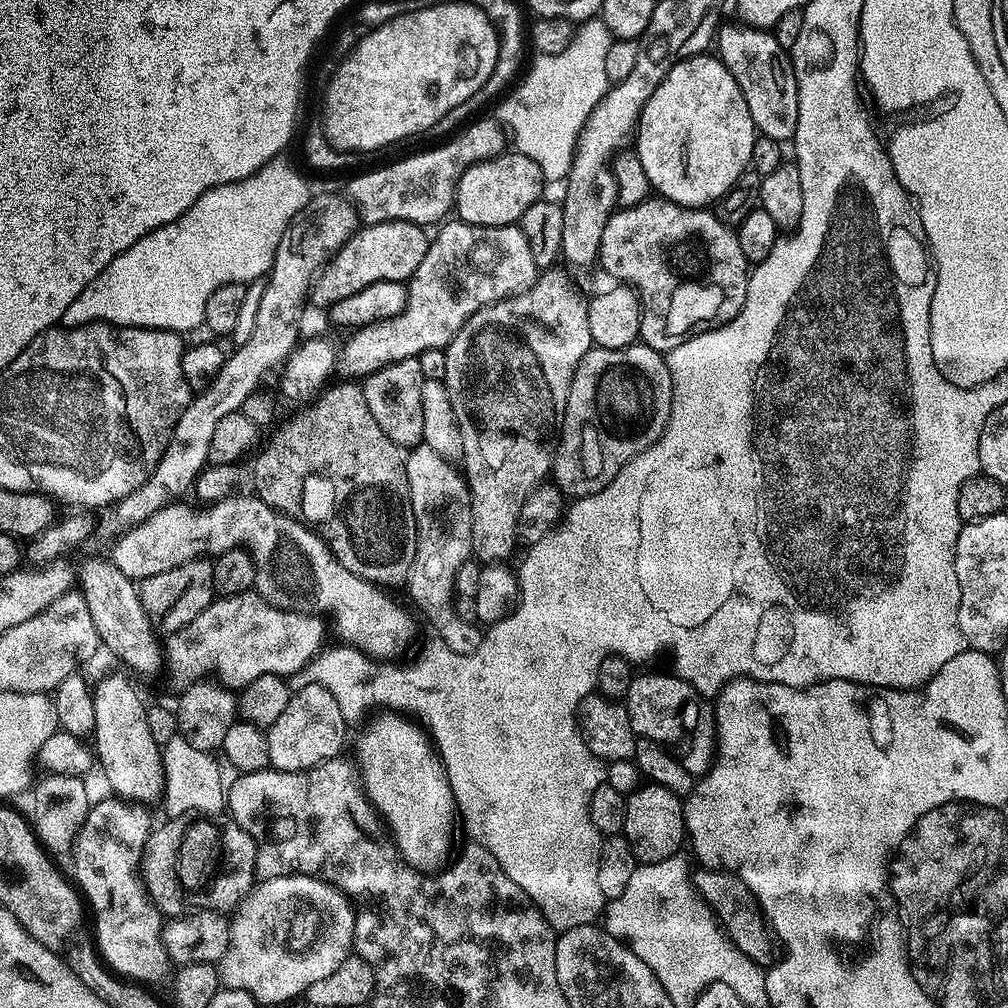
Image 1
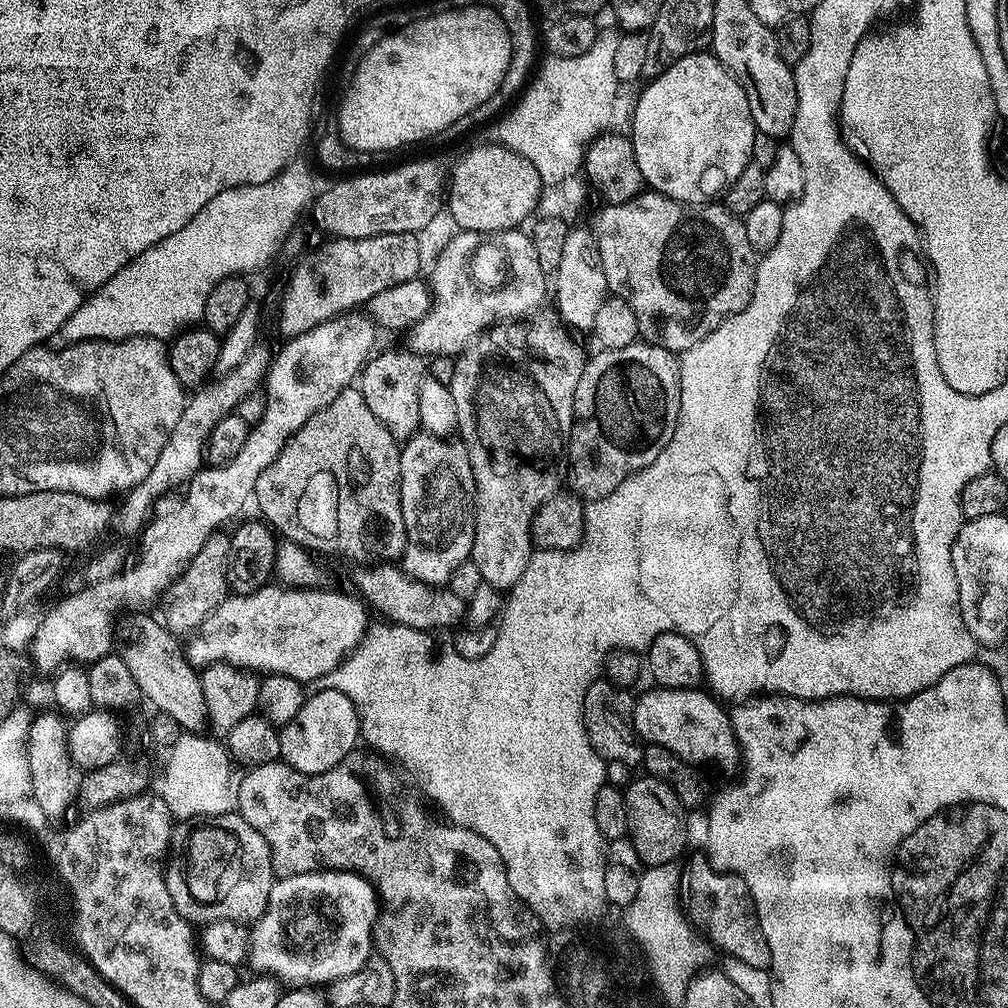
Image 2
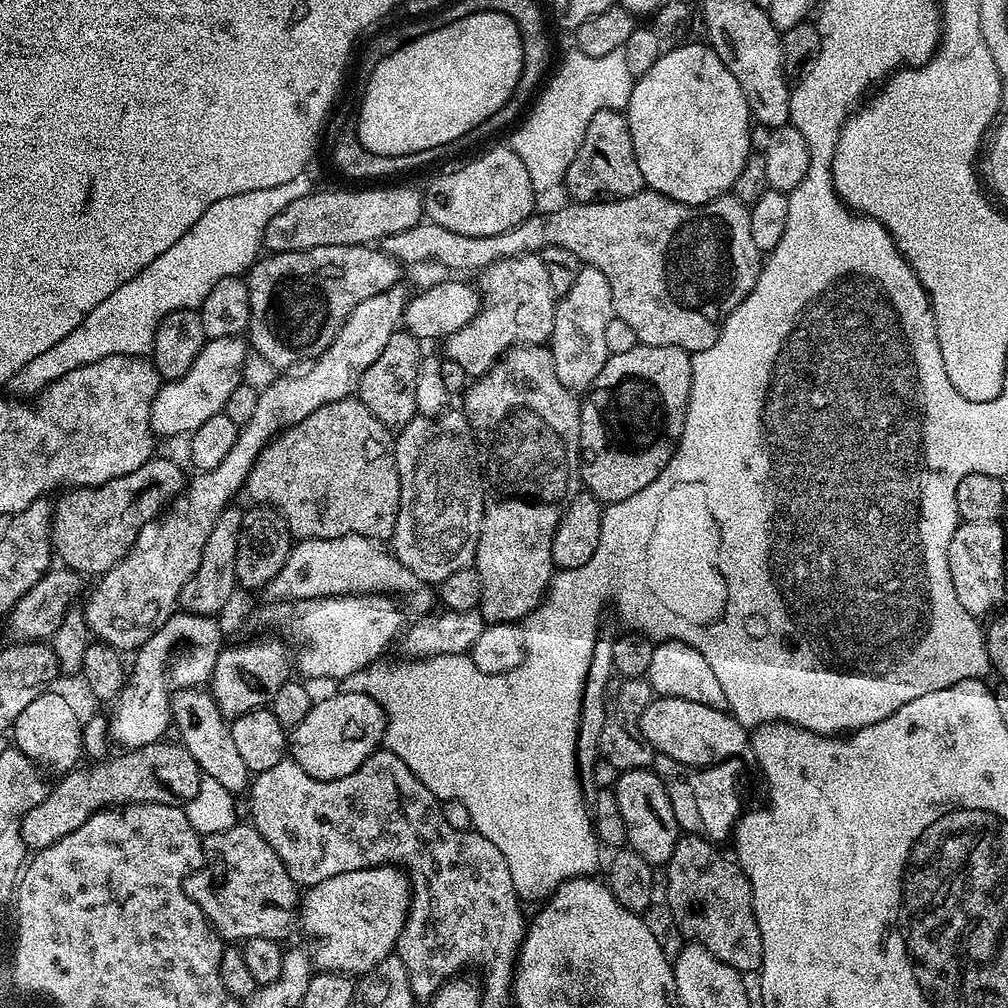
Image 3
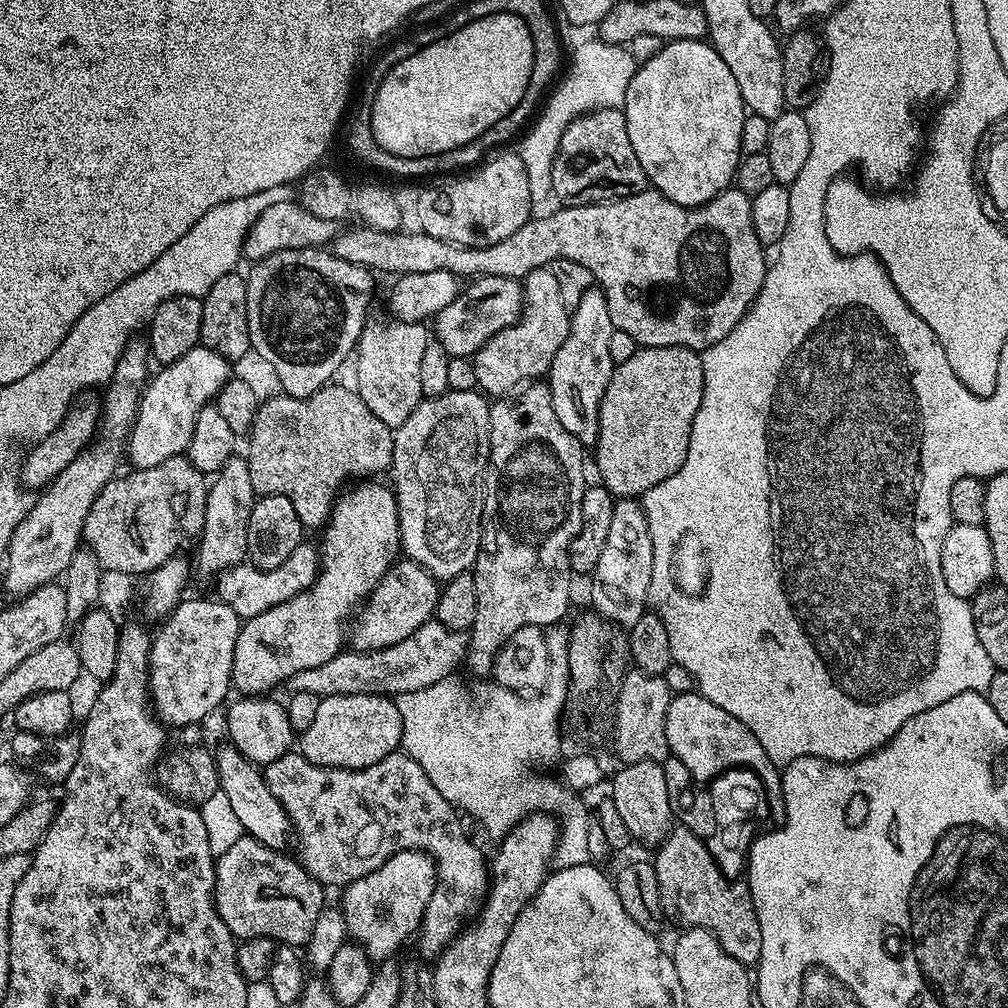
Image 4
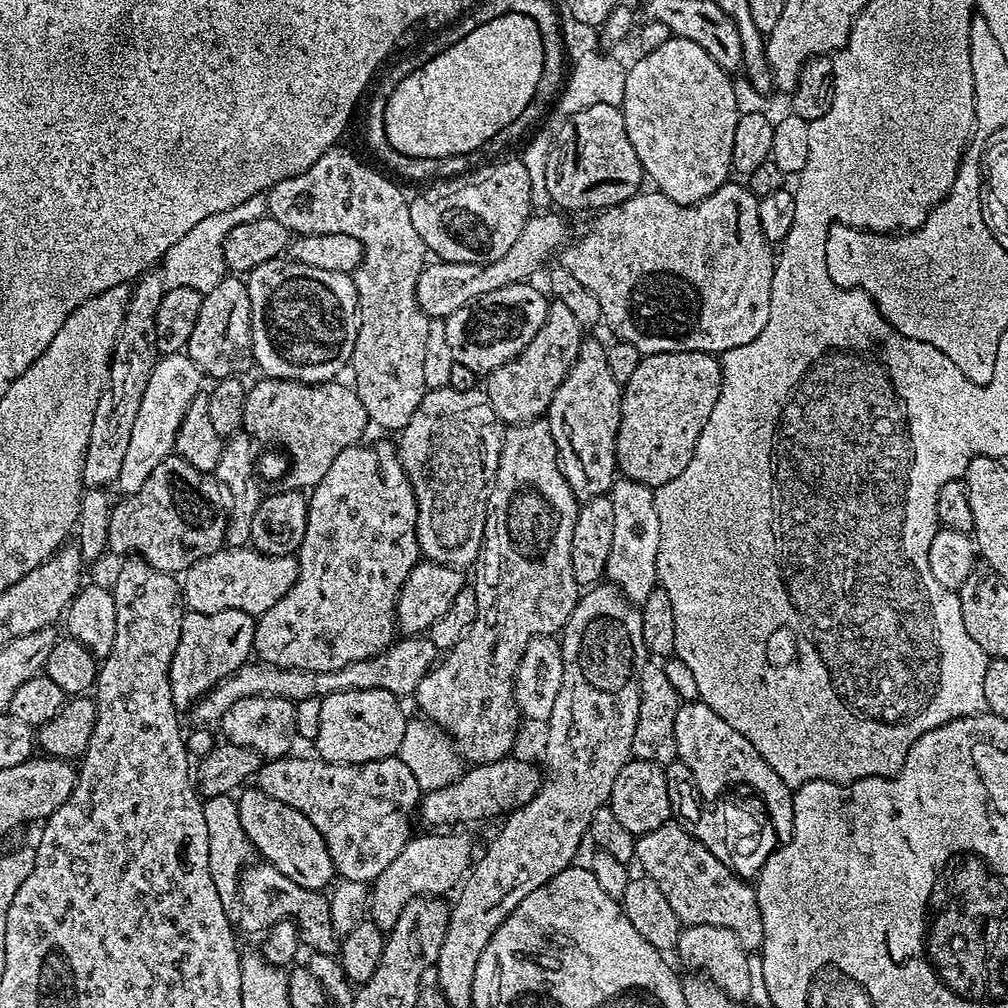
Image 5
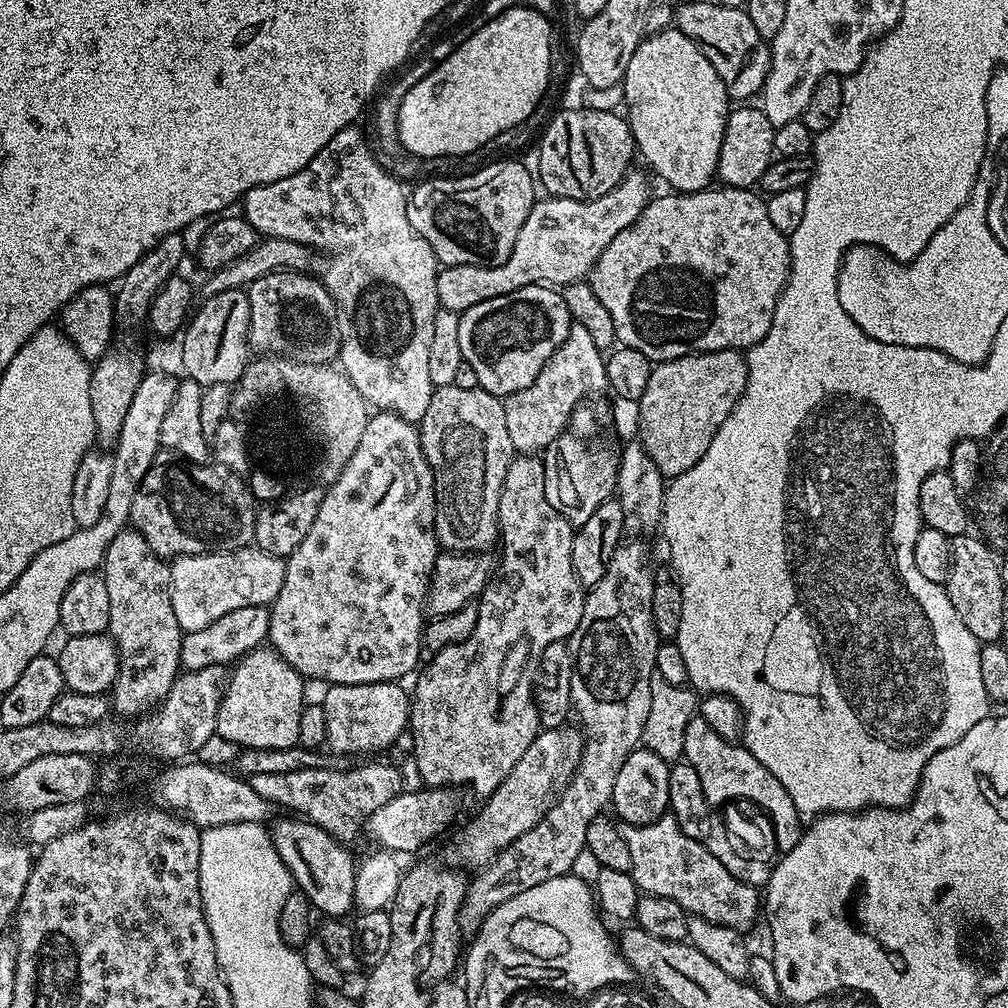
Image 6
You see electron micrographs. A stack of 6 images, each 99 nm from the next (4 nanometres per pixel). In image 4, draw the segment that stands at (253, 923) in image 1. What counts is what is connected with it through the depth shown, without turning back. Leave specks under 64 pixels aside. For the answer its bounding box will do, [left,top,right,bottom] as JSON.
[343,852,436,962]

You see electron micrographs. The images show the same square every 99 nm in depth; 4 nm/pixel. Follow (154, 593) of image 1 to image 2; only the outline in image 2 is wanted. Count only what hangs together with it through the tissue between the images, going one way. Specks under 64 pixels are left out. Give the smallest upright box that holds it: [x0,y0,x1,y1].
[162,530,234,634]

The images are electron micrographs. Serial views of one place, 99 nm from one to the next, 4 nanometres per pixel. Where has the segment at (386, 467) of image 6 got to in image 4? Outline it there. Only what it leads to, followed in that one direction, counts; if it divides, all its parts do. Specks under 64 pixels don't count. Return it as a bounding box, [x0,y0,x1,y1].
[232,482,402,697]

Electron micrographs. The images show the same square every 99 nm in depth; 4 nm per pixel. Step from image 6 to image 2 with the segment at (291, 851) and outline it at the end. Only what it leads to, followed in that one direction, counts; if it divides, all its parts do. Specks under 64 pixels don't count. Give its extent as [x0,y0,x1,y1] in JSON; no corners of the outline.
[122,619,209,733]

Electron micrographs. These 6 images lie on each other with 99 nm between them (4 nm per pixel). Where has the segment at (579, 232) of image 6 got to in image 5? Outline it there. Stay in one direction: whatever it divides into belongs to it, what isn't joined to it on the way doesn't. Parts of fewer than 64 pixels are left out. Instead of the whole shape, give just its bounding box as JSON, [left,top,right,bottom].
[416,210,569,318]

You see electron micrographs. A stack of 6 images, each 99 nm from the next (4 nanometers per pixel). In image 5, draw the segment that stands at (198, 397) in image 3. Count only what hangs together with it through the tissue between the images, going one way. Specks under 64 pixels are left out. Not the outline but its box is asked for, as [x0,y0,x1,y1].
[114,352,205,496]

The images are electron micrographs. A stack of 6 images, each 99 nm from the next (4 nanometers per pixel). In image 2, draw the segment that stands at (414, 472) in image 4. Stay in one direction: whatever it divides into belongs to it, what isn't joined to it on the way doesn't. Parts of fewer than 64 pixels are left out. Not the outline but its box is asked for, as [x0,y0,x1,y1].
[400,434,476,585]

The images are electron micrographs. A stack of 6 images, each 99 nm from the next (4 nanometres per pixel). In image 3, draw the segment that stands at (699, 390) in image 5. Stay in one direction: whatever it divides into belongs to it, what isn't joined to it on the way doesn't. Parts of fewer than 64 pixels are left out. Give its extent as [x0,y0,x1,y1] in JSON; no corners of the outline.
[580,344,692,505]

